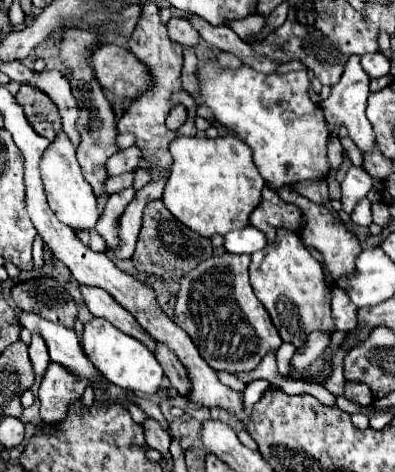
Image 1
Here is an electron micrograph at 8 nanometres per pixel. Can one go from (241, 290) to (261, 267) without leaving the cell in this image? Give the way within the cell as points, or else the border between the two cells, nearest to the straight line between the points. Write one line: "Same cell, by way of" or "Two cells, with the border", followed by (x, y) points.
Two cells, with the border (251, 255), (249, 267), (250, 284), (254, 294), (268, 311), (272, 324), (278, 330), (278, 334), (283, 341)

